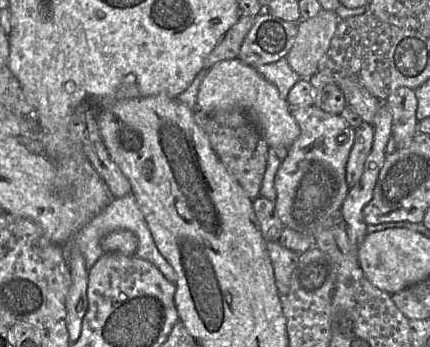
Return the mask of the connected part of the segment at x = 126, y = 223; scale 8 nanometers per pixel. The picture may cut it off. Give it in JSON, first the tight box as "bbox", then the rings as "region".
{"bbox":[73,195,177,283],"region":[[[127,195],[121,198],[115,198],[111,203],[88,224],[76,232],[73,236],[73,245],[76,245],[85,258],[88,269],[105,253],[101,247],[102,238],[117,229],[126,229],[132,231],[138,238],[138,246],[135,255],[154,264],[165,276],[165,278],[175,283],[177,275],[172,265],[160,253],[145,221],[144,215],[137,204],[133,195]]]}

